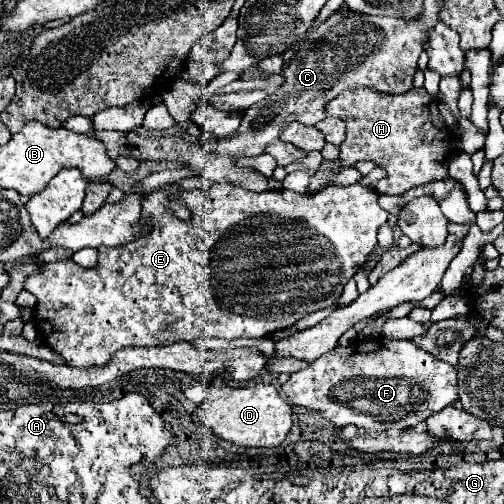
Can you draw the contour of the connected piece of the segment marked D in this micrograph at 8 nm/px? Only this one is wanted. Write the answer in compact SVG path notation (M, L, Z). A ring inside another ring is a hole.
M216 377L210 381L206 399L196 413L214 435L238 447L278 447L292 427L292 407L280 397L276 387L266 383L234 389L224 379Z

